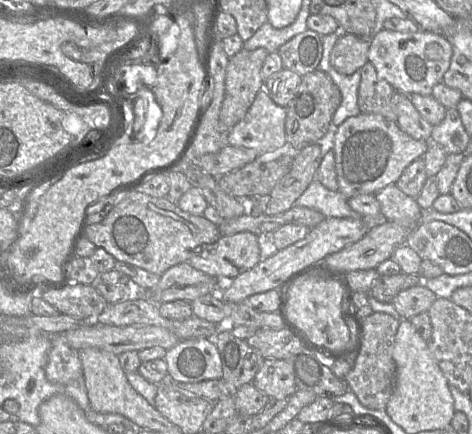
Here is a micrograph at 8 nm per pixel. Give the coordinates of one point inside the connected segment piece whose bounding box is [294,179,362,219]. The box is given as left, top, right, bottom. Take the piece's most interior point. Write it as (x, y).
(316, 196)

